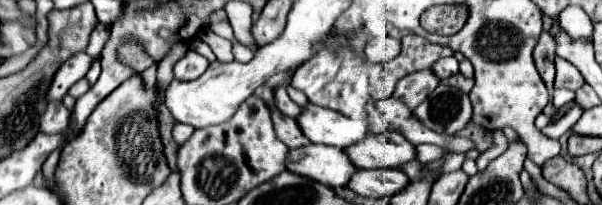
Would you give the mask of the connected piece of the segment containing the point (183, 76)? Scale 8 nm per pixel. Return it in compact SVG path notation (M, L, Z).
M187 51L173 67L173 73L175 73L175 79L179 81L191 81L191 79L197 79L205 73L205 69L209 67L209 61L195 53L195 51Z

